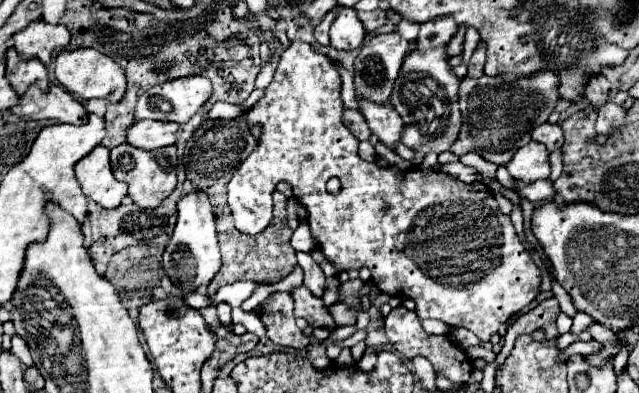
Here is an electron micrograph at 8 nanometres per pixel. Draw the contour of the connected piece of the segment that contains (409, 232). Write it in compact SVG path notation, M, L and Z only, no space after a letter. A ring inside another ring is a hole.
M294 41L282 51L272 83L266 87L260 101L245 114L249 124L262 125L262 137L228 183L228 205L234 215L234 225L242 233L264 231L273 217L272 191L278 181L286 181L292 185L300 205L308 211L312 237L338 273L368 267L374 285L382 293L414 299L416 315L422 321L438 319L452 327L466 327L480 341L488 341L512 313L528 307L540 293L540 271L532 255L520 243L510 217L500 213L492 191L480 181L462 183L442 171L422 173L416 167L406 171L396 167L380 169L376 163L362 161L358 157L358 139L342 123L342 113L344 105L336 67L312 45ZM328 177L338 177L342 181L342 191L338 195L324 189ZM426 273L442 273L442 277L434 279ZM468 273L474 277L464 283Z

